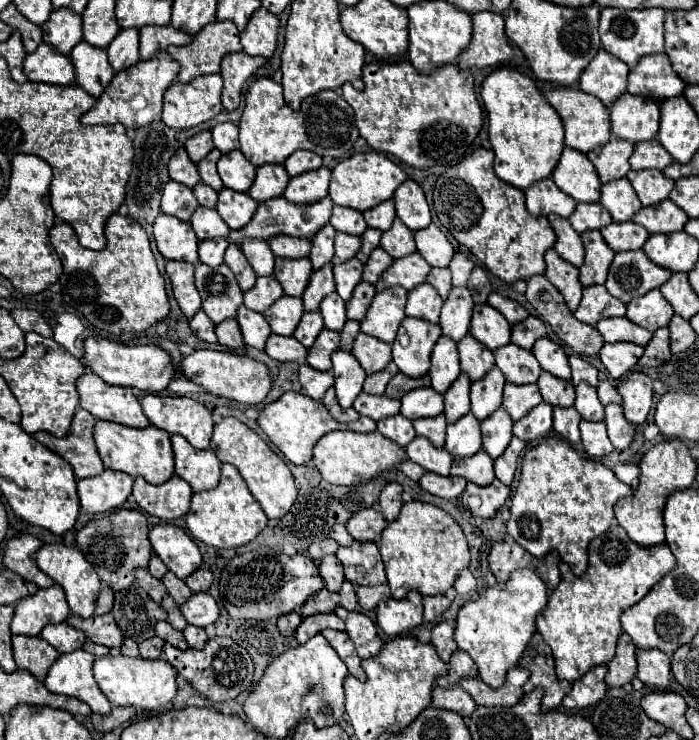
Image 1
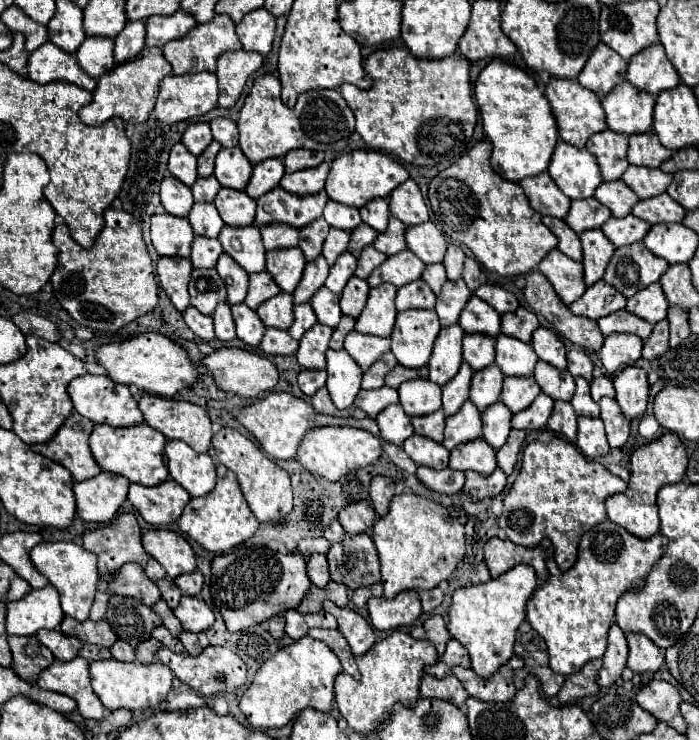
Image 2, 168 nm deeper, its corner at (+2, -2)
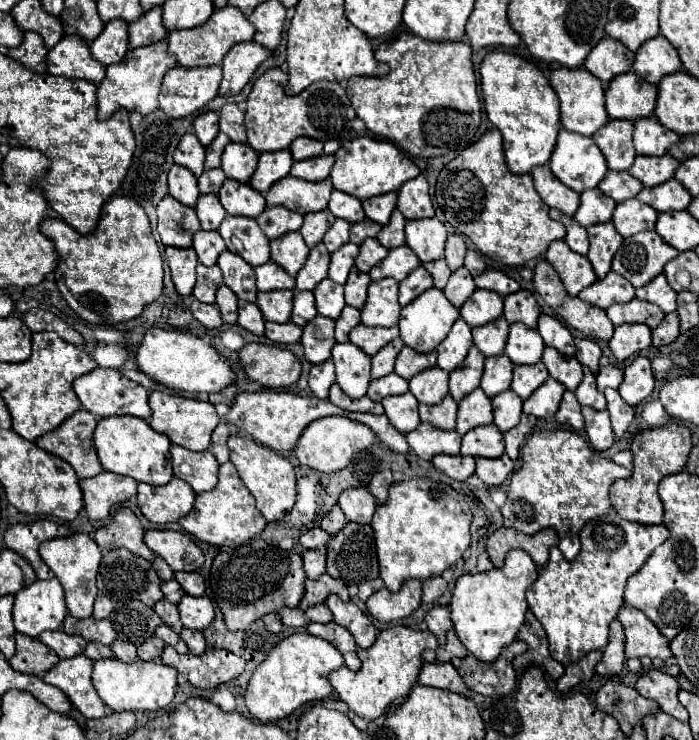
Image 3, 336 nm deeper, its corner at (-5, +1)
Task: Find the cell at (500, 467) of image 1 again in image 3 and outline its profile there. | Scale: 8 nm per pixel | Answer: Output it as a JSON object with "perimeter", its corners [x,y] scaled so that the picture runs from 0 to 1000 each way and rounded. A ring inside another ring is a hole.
{"perimeter":[[[747,562],[744,573],[738,578],[732,578],[730,584],[721,586],[721,595],[724,595],[724,614],[738,622],[741,614],[744,614],[744,603],[753,597],[753,592],[761,586],[761,576],[758,576],[758,568],[755,562]]]}

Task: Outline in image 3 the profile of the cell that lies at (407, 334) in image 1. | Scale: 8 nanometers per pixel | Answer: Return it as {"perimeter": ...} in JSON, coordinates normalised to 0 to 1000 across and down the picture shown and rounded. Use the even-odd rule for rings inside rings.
{"perimeter":[[[621,389],[621,395],[607,395],[607,400],[575,416],[569,434],[572,457],[589,473],[612,478],[638,457],[655,427],[655,419],[647,416],[635,395]]]}

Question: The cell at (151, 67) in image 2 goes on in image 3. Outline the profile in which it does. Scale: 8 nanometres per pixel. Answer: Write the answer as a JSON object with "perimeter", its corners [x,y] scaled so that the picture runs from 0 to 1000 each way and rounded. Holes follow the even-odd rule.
{"perimeter":[[[237,54],[186,68],[172,86],[160,86],[152,92],[152,105],[140,116],[140,162],[155,162],[169,146],[180,146],[183,151],[200,151],[203,157],[226,149],[232,105],[252,86],[252,78],[240,73]]]}

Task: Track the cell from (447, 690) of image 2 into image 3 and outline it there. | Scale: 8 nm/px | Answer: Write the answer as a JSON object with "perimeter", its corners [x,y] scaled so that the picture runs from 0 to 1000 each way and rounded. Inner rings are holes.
{"perimeter":[[[607,895],[604,908],[598,914],[598,922],[607,927],[618,927],[618,930],[629,930],[629,932],[644,932],[652,938],[670,938],[672,930],[664,924],[661,914],[655,911],[655,905],[641,895],[641,897],[612,897]]]}

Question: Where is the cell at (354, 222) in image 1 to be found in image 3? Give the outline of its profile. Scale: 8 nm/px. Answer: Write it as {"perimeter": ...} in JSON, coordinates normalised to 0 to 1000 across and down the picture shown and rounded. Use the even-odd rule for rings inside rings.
{"perimeter":[[[475,257],[475,265],[472,265],[472,276],[469,276],[469,281],[472,281],[472,286],[475,286],[481,295],[498,297],[501,303],[518,300],[518,297],[524,295],[515,270],[506,268],[506,265],[498,265],[495,259]]]}

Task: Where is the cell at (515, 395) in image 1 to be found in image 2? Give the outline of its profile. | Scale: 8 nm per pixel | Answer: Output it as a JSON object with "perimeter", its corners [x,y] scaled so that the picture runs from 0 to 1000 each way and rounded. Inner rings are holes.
{"perimeter":[[[722,509],[717,542],[720,542],[734,558],[740,558],[740,555],[748,555],[751,550],[757,550],[757,547],[763,545],[763,539],[768,536],[768,531],[774,531],[774,523],[765,518],[763,509],[757,509],[757,512]]]}

